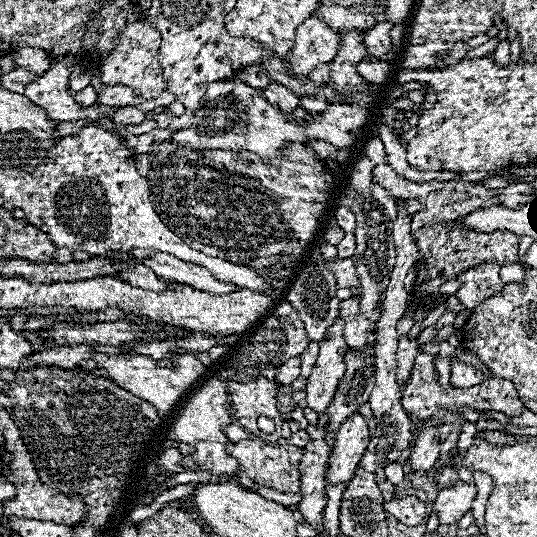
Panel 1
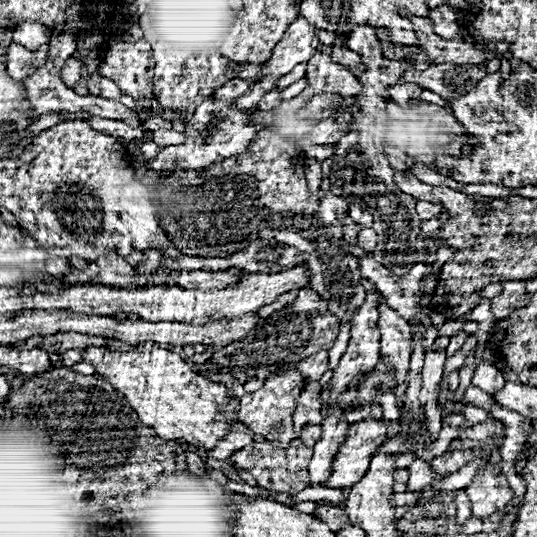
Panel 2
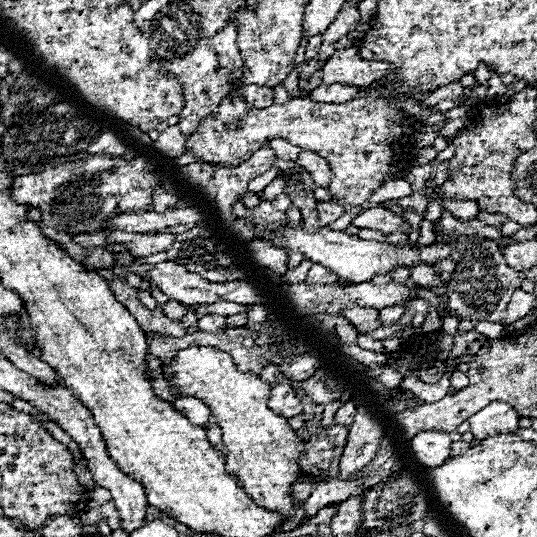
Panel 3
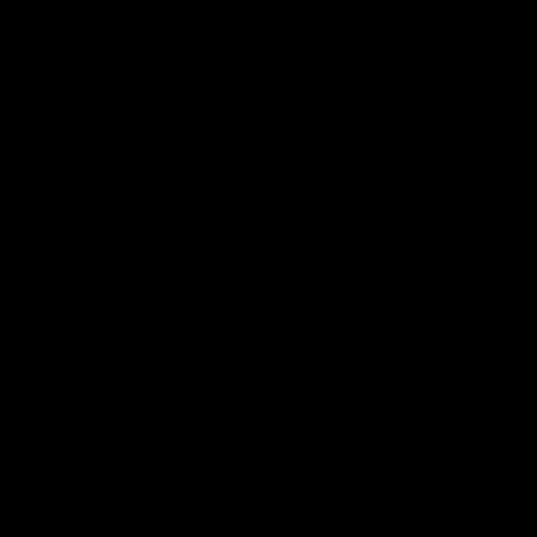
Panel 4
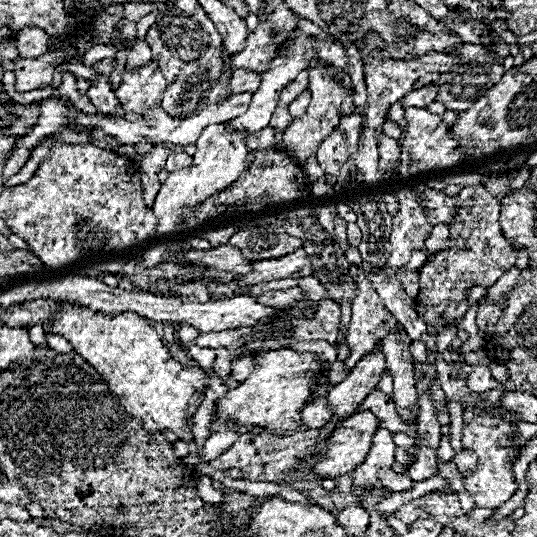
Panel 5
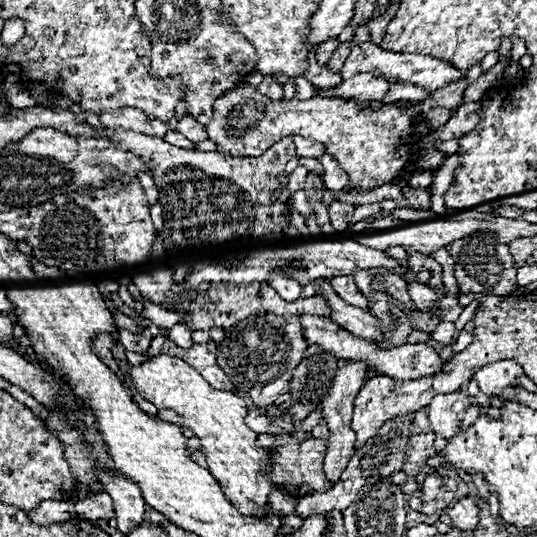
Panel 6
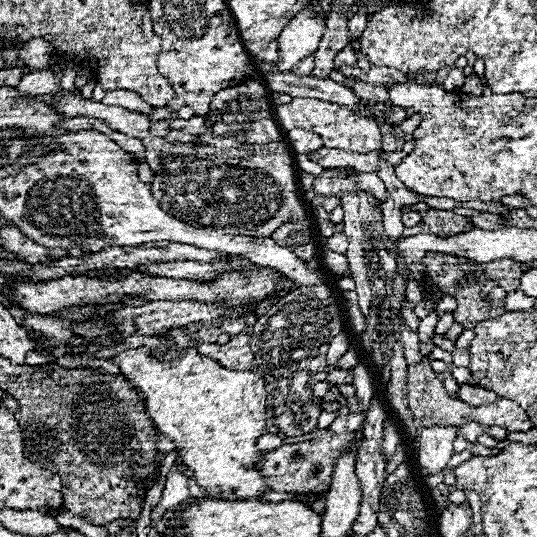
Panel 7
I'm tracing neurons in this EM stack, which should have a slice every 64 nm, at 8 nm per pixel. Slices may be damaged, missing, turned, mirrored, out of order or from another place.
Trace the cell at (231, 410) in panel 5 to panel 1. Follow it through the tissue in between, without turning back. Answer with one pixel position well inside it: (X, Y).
(260, 398)

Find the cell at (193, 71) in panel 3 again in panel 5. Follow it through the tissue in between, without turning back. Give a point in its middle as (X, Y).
(184, 42)

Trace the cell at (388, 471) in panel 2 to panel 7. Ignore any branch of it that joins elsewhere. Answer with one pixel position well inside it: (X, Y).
(408, 510)

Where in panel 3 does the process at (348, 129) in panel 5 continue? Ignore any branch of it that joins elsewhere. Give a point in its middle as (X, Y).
(284, 150)

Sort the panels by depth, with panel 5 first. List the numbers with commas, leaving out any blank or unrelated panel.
5, 2, 1, 7, 6, 3

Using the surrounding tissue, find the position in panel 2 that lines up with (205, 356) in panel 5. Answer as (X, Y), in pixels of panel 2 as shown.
(220, 370)

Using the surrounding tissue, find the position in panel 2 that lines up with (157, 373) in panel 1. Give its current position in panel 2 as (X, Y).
(140, 370)

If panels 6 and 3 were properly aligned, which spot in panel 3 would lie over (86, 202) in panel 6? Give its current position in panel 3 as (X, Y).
(97, 165)

